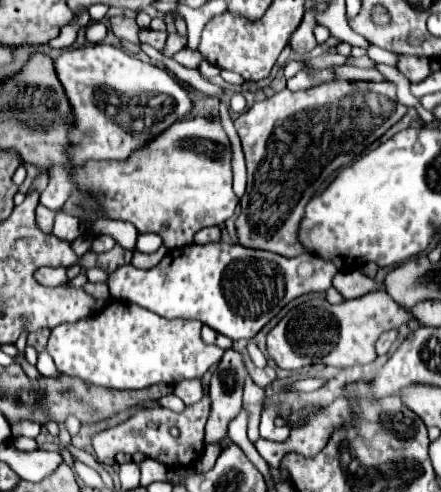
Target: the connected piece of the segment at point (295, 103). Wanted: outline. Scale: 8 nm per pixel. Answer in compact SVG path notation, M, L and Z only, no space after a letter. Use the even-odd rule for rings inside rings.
M334 80L322 86L290 92L284 88L276 92L272 98L264 102L256 102L248 112L240 114L234 120L236 130L242 138L246 166L248 166L248 186L244 196L240 198L240 216L236 218L236 236L238 244L256 250L270 250L282 256L298 256L306 252L302 244L298 244L298 224L304 216L306 202L326 184L326 180L342 166L350 164L358 158L372 142L376 142L390 126L394 126L406 114L406 106L396 100L396 88L386 82L368 82L360 86L358 82ZM362 90L374 92L378 106L370 102L370 98L362 98Z

